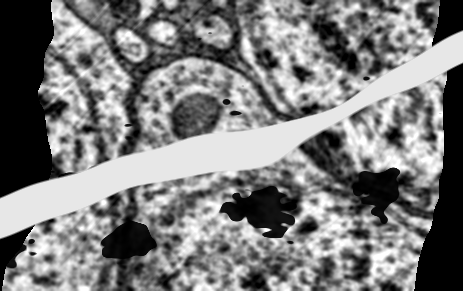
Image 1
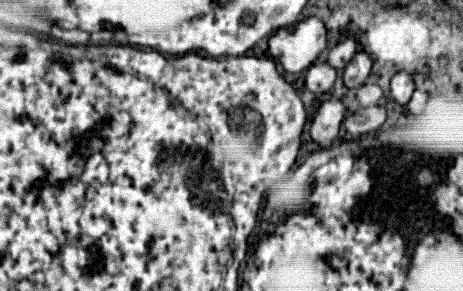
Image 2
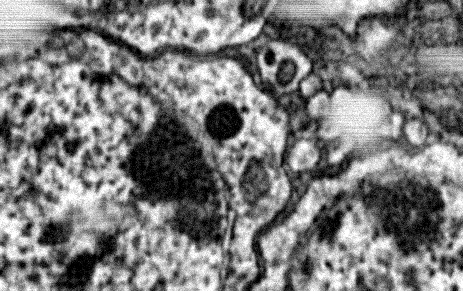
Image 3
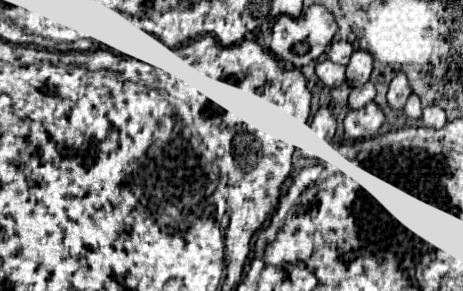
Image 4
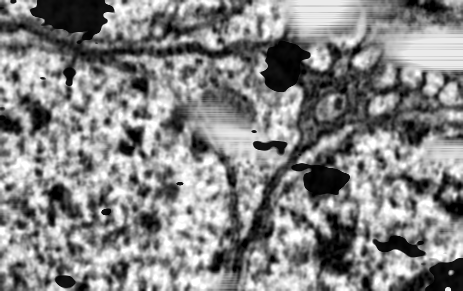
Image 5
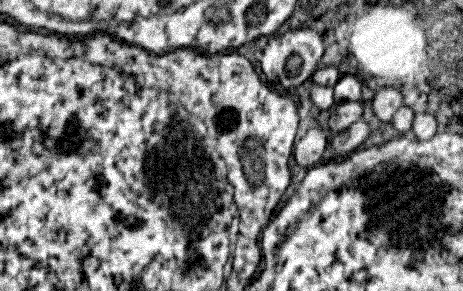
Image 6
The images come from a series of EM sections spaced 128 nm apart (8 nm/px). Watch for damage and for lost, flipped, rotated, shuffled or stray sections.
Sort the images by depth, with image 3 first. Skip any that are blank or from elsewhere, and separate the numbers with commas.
3, 6, 4, 2, 1, 5

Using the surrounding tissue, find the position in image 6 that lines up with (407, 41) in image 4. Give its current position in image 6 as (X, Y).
(402, 51)

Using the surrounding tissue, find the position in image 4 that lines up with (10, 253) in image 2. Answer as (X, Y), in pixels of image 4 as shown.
(9, 255)

